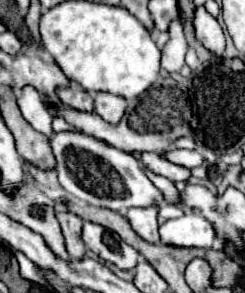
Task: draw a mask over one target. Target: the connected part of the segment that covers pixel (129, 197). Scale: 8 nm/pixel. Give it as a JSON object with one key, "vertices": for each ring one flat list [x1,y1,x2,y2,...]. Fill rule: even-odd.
{"vertices":[[63,131,51,137,51,147,57,157,55,169,59,173,61,187,79,201,119,213,125,213,129,207,149,207,151,203,163,203,161,193,149,181,145,171,139,169,139,161,133,155,105,143,103,139,81,131]]}

